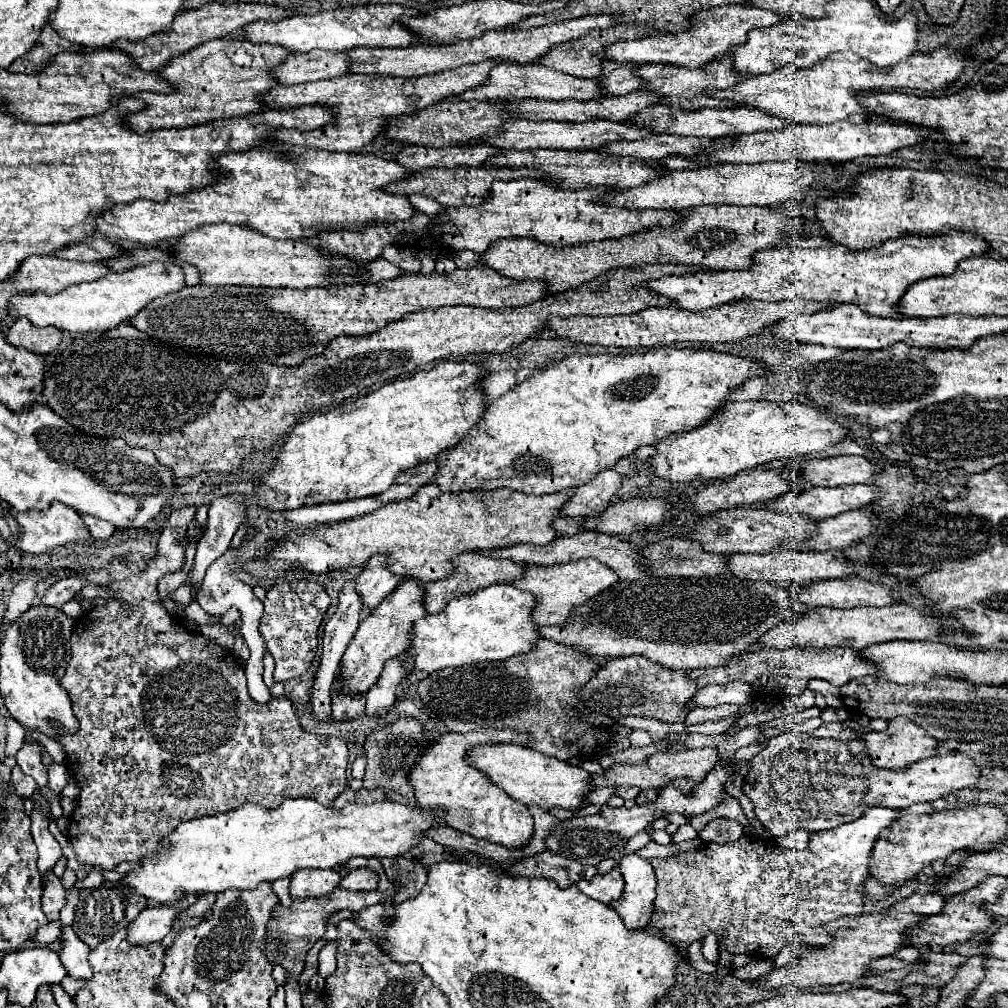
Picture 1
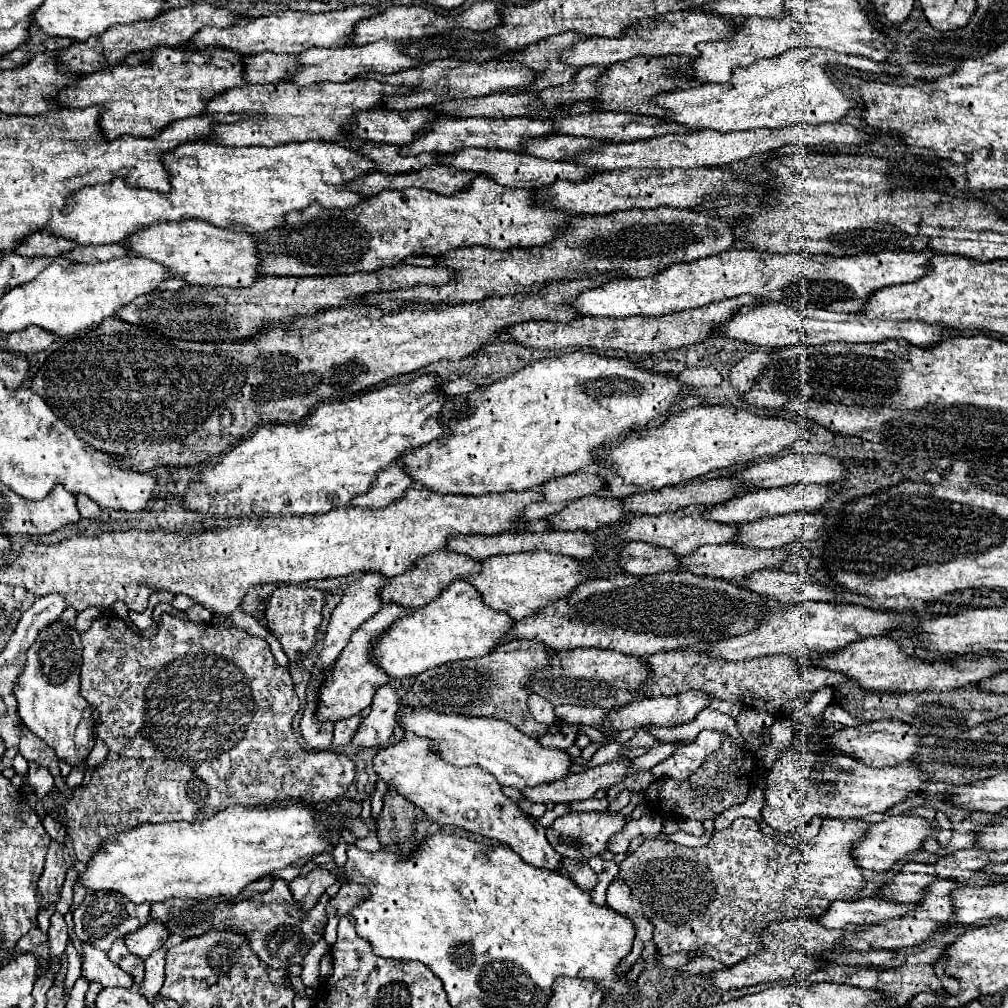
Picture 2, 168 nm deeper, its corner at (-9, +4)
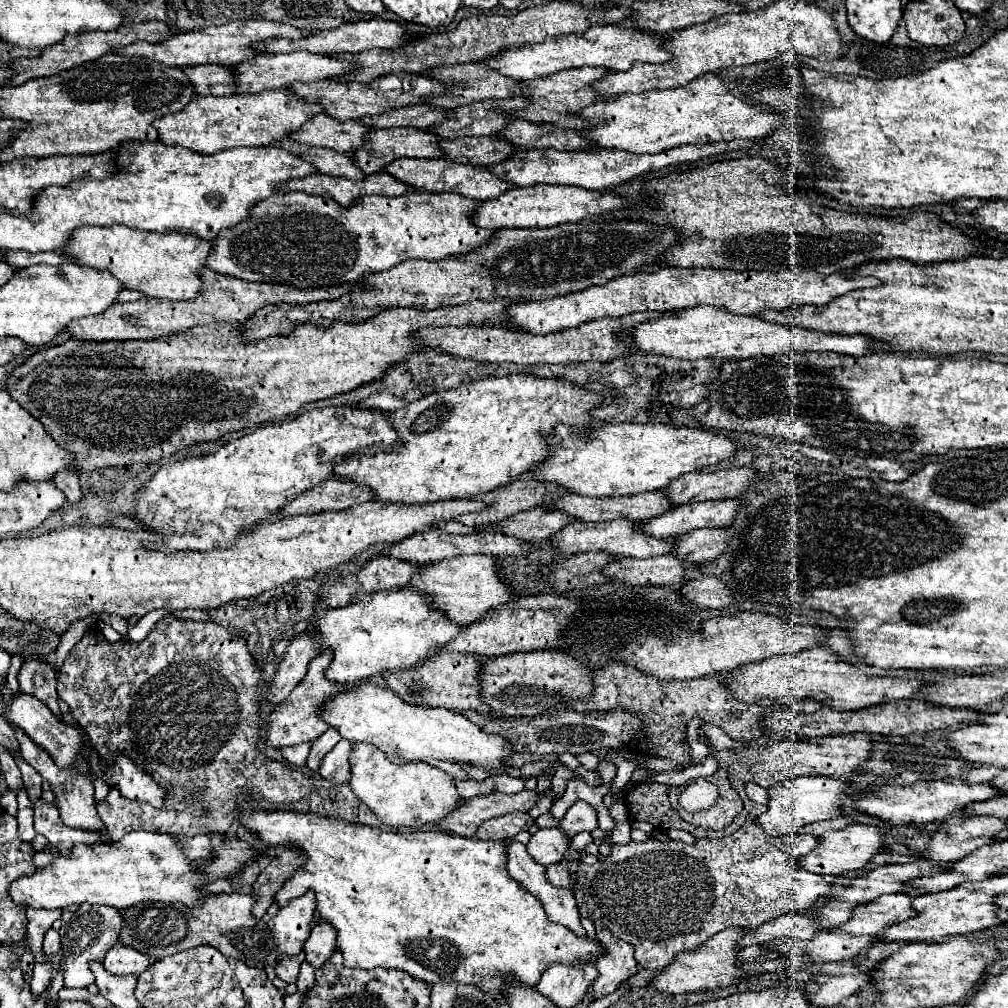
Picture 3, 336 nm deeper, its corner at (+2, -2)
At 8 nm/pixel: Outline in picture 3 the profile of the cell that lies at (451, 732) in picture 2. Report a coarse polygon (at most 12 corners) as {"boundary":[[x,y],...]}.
{"boundary":[[372,682],[330,696],[342,738],[498,774],[514,754],[464,714]]}

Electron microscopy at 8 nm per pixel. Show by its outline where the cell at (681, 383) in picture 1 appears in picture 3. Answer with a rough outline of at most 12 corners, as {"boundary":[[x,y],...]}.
{"boundary":[[528,374],[390,412],[334,476],[390,504],[486,494],[610,398]]}

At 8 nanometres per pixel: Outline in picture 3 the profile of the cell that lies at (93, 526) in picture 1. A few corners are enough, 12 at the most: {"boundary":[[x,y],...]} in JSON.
{"boundary":[[60,470],[54,484],[68,502],[78,502],[82,490],[76,470]]}

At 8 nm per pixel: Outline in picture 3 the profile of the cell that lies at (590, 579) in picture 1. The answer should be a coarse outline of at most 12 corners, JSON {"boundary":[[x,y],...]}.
{"boundary":[[492,556],[426,562],[404,588],[466,626],[510,602]]}

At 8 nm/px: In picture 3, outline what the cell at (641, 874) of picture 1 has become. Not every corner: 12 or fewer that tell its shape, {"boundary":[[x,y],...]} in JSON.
{"boundary":[[596,924],[604,952],[596,958],[600,976],[592,1000],[612,994],[638,972],[634,950]]}

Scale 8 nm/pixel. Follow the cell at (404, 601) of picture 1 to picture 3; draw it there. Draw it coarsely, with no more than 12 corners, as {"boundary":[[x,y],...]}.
{"boundary":[[328,652],[268,716],[266,746],[314,742],[320,706],[346,686],[324,680]]}

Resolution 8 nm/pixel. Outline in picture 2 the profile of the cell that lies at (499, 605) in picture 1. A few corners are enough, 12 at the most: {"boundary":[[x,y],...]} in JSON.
{"boundary":[[455,580],[373,648],[391,678],[487,656],[515,620]]}

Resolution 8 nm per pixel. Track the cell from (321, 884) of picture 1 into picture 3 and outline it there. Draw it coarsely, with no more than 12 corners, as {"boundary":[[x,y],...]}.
{"boundary":[[312,892],[268,922],[278,960],[300,954],[312,930]]}

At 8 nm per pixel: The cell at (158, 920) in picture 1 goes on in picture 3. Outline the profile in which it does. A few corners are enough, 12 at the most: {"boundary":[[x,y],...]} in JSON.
{"boundary":[[132,948],[108,950],[104,968],[110,974],[142,974],[148,956]]}

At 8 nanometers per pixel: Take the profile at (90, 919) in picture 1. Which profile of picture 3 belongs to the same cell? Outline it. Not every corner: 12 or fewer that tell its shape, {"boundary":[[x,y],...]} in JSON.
{"boundary":[[82,904],[62,924],[64,986],[94,982],[116,944],[120,912]]}

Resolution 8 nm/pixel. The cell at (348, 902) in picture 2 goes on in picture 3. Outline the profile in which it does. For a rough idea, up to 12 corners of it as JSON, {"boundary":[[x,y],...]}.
{"boundary":[[314,926],[304,944],[306,962],[320,968],[332,956],[336,932]]}

